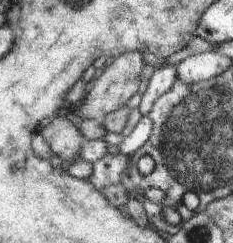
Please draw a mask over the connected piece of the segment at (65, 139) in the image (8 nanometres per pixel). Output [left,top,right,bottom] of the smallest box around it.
[39,114,87,165]

